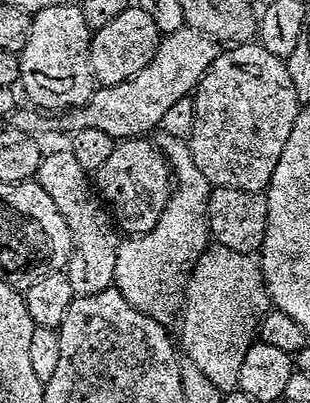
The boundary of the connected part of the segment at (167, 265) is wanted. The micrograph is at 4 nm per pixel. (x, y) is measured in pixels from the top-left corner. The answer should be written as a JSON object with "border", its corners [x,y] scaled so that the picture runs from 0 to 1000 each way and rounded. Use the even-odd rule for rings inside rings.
{"border":[[[500,315],[481,323],[458,345],[461,362],[455,360],[455,367],[497,390],[532,427],[539,419],[548,434],[542,454],[545,459],[552,454],[555,469],[548,494],[539,504],[532,496],[532,504],[519,511],[494,563],[455,583],[432,583],[406,593],[419,598],[397,596],[384,605],[368,707],[377,722],[400,732],[400,742],[413,742],[413,752],[426,762],[439,762],[465,784],[503,792],[519,806],[545,809],[552,804],[548,794],[561,784],[561,792],[571,789],[590,764],[606,690],[626,675],[629,653],[645,643],[645,633],[665,620],[677,598],[671,533],[677,531],[690,481],[677,476],[677,467],[665,462],[658,444],[645,444],[645,434],[632,424],[616,362],[581,355],[529,315]]]}

